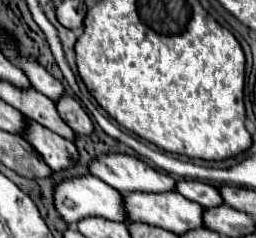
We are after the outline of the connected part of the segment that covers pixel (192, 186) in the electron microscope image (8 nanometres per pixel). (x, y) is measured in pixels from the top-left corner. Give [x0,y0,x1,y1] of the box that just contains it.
[174,178,224,206]

